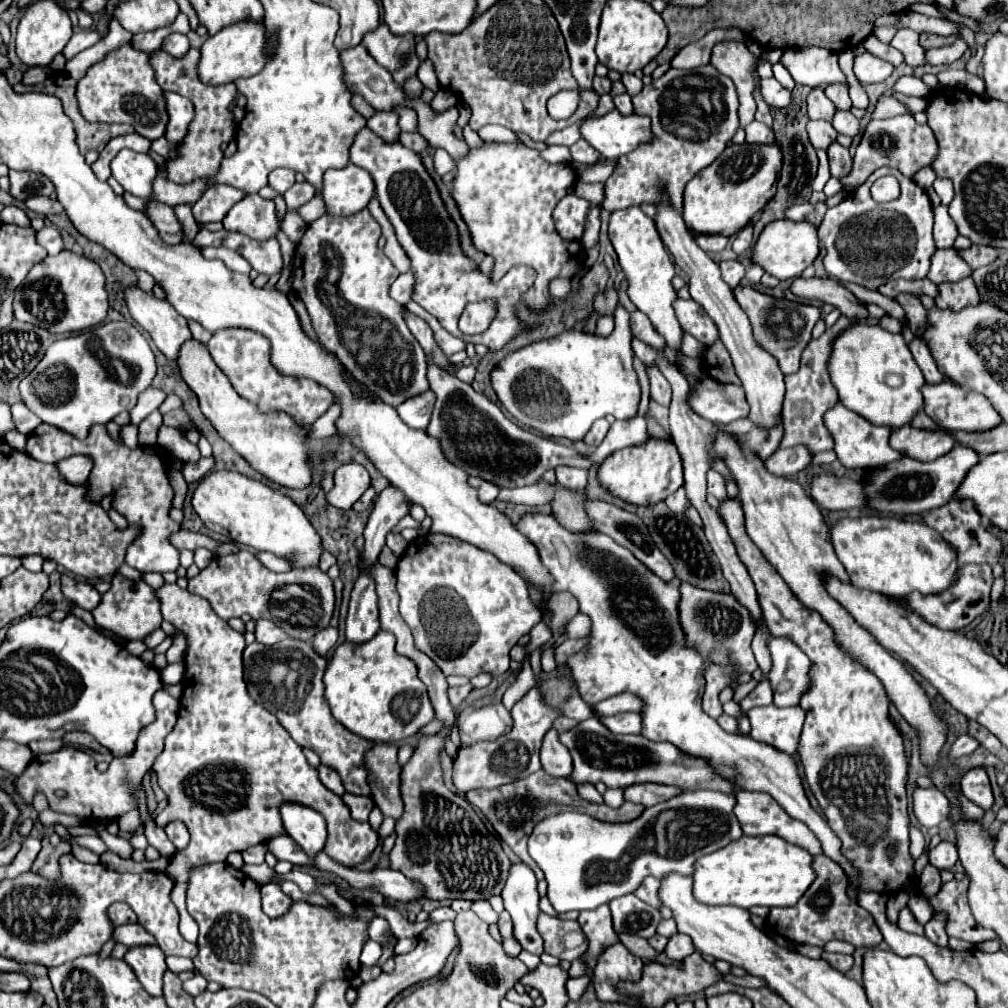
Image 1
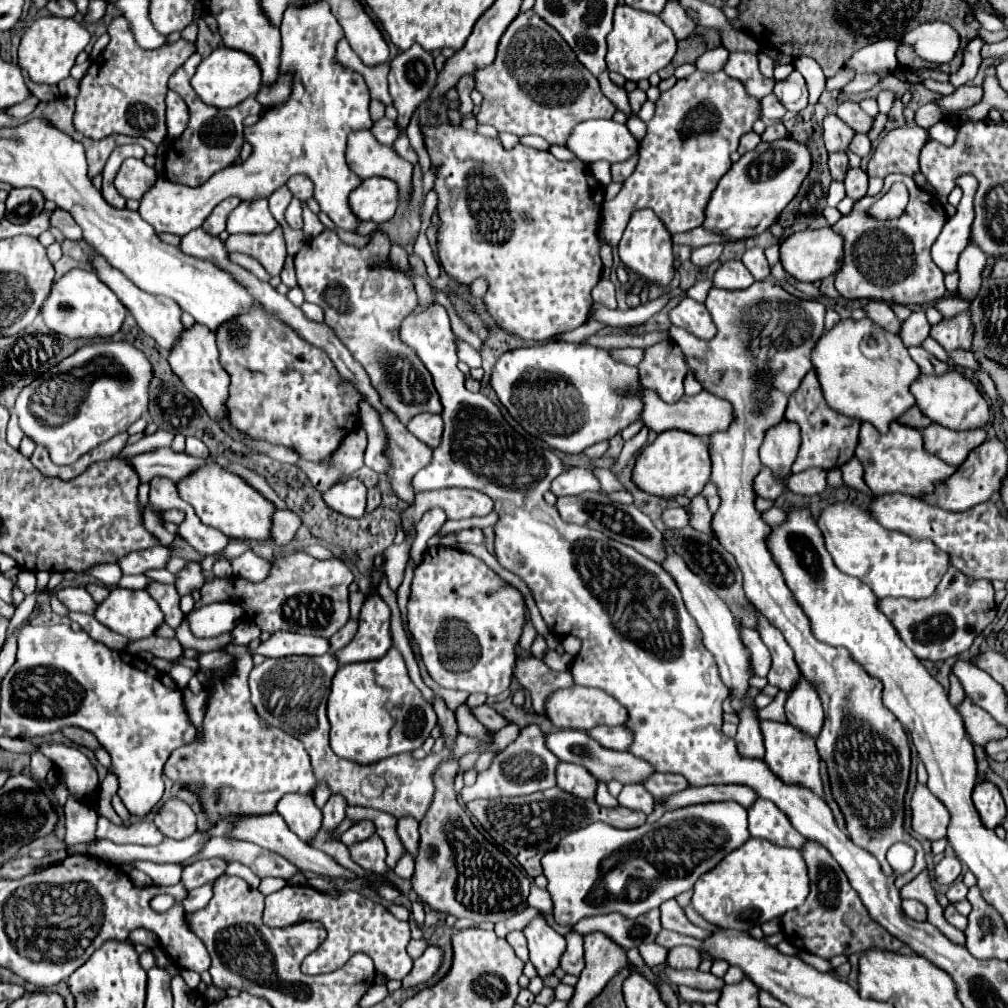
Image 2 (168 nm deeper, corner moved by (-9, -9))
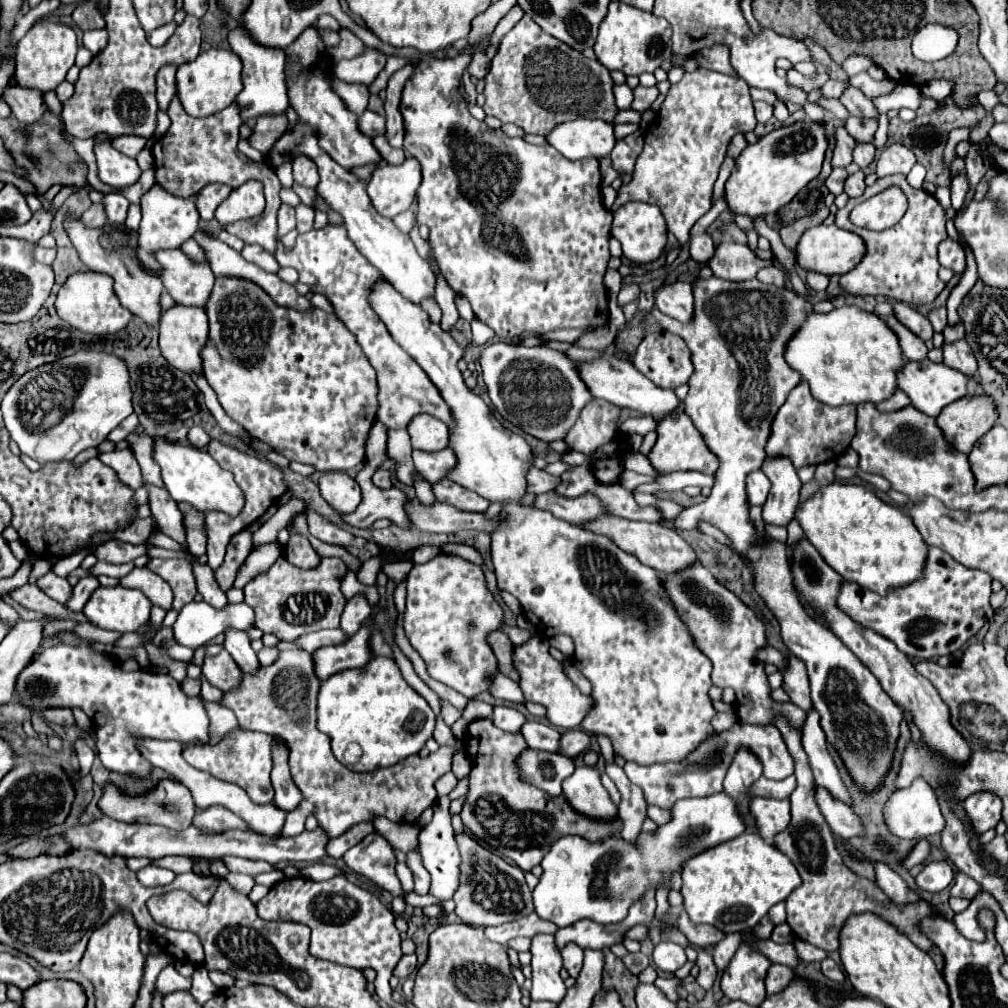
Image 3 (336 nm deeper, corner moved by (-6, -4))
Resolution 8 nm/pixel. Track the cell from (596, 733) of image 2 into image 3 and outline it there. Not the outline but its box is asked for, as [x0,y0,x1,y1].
[561,728,591,758]

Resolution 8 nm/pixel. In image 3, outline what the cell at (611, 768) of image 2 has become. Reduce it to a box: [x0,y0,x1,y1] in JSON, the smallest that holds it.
[519,720,561,752]

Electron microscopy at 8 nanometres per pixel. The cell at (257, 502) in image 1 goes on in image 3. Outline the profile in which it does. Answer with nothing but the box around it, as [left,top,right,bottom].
[155,438,245,518]

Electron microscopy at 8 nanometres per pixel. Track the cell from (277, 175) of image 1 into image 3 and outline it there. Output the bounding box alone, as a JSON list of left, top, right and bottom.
[293,156,319,188]

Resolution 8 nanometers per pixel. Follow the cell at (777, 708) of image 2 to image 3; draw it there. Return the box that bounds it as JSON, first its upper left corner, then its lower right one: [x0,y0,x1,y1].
[773,714,933,952]

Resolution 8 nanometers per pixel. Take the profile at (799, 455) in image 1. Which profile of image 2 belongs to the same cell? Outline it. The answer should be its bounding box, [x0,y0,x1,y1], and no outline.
[754,467,782,501]

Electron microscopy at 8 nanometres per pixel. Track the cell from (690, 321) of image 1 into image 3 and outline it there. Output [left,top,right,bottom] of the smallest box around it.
[655,280,693,322]

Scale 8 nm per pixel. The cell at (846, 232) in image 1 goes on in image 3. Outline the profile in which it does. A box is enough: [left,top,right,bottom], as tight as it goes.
[835,174,947,304]

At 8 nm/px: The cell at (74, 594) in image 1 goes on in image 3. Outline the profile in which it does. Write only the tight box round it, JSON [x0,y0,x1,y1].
[37,572,73,604]

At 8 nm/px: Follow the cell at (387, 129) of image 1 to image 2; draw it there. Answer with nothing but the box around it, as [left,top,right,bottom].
[370,117,400,145]

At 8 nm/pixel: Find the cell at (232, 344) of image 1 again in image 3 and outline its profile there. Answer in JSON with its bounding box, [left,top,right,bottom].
[201,278,377,472]

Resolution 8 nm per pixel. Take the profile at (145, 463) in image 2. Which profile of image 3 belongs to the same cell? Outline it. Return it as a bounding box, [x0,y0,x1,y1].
[99,448,141,490]

